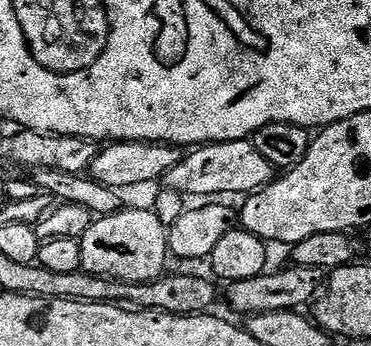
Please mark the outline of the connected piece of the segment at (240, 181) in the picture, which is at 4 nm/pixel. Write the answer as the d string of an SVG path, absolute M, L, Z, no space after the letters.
M249 139L227 141L226 143L206 143L182 158L171 173L167 173L163 183L170 191L177 191L184 197L198 195L199 200L209 201L212 195L241 195L248 197L269 186L275 178L275 169L267 157L255 149Z

